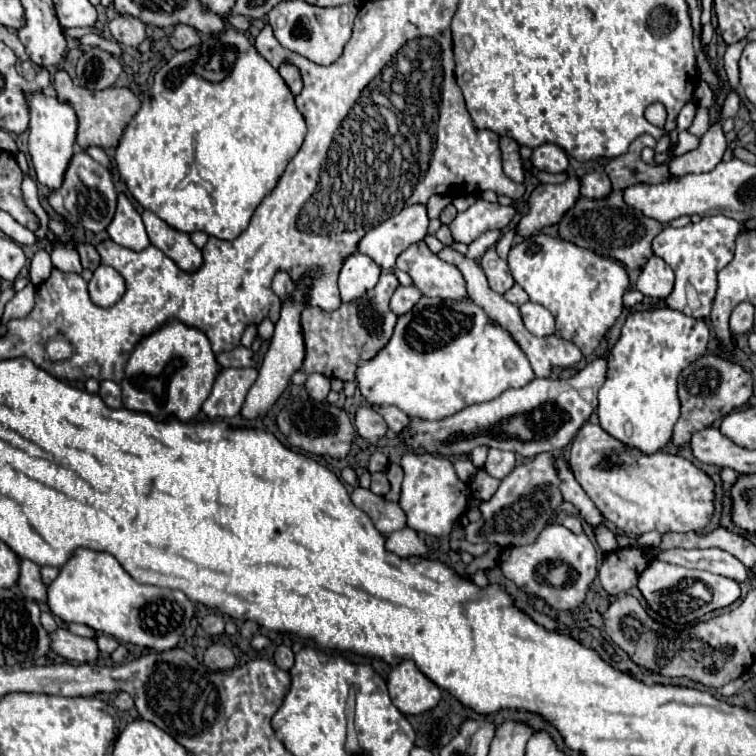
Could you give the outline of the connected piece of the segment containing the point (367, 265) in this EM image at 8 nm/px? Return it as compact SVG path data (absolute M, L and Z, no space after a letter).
M351 255L339 273L341 301L353 301L373 289L379 281L381 269L367 255Z

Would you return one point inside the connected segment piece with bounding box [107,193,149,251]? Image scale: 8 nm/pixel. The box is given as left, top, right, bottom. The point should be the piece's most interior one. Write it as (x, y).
(127, 229)

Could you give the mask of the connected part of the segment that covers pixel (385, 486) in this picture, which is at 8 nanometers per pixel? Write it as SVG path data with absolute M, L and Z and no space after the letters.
M371 473L371 491L375 495L385 495L389 491L389 481L383 473Z

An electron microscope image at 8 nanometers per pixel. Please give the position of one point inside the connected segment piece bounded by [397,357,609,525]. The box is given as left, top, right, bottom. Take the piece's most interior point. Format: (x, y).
(542, 417)

